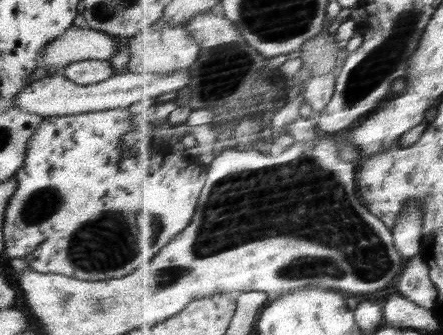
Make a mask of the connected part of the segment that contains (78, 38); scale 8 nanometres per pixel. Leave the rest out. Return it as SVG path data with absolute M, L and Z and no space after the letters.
M69 26L61 36L49 41L37 59L39 68L59 70L81 60L113 58L125 45L124 40L89 27Z

